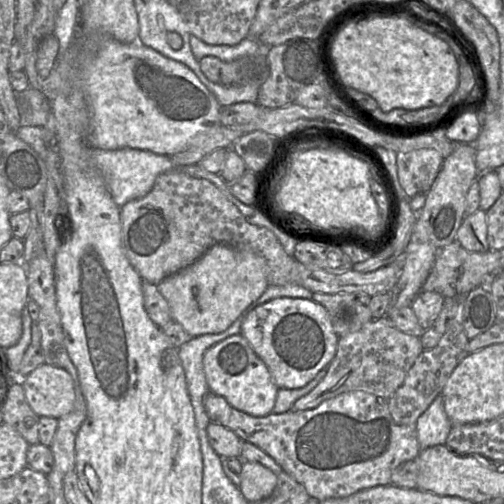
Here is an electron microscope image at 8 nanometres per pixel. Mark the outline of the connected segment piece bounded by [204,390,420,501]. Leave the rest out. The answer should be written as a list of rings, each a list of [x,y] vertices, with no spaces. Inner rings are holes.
[[[353,390],[324,400],[316,408],[289,410],[264,417],[251,416],[233,408],[223,397],[209,392],[204,408],[210,419],[234,432],[242,441],[251,443],[277,462],[297,482],[304,486],[310,498],[324,501],[343,498],[378,485],[392,485],[394,469],[404,461],[415,459],[420,452],[416,425],[399,425],[390,414],[388,400],[374,394]]]

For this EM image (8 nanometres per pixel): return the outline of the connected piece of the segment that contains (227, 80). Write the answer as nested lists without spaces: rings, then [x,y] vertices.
[[[265,54],[244,56],[231,62],[223,62],[213,56],[199,60],[203,74],[213,83],[222,86],[261,86],[269,76]]]

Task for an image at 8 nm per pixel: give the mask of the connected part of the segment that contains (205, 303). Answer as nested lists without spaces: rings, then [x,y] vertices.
[[[224,244],[211,246],[193,264],[166,277],[157,285],[158,291],[169,303],[173,321],[179,323],[193,338],[224,332],[267,288],[265,259],[252,250],[237,250]]]

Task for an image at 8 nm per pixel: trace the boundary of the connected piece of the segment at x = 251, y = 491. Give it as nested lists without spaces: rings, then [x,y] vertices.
[[[242,461],[239,489],[248,502],[269,497],[277,485],[276,474],[257,462]]]

